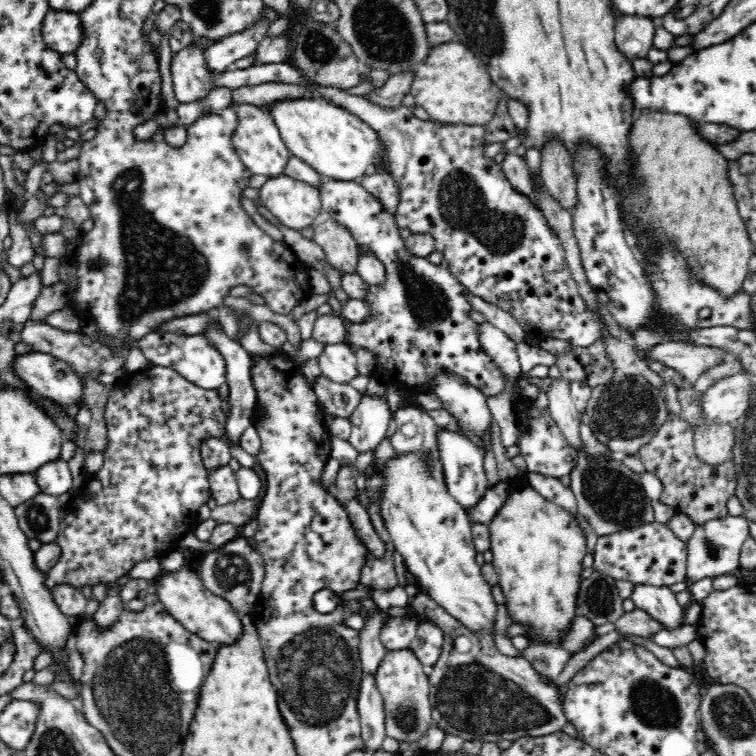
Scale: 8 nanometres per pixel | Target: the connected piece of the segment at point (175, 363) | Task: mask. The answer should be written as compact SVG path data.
M154 330L139 338L133 346L139 348L151 364L174 369L180 376L204 390L217 390L225 382L226 361L203 334L174 334Z

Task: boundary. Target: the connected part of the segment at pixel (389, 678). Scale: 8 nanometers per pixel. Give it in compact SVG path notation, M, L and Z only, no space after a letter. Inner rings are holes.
M408 649L389 651L378 665L374 678L383 698L385 733L400 742L418 742L434 725L432 703L428 696L428 675L422 669L420 659Z

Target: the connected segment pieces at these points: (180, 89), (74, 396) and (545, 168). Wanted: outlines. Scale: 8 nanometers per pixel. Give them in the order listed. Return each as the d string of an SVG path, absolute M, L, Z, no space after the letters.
M190 44L173 55L171 62L175 97L182 104L202 100L215 90L217 73L207 66L198 45Z
M31 350L16 355L13 367L13 373L41 396L62 405L83 405L81 377L70 363L56 361L52 355Z
M556 137L540 152L540 176L545 189L562 208L570 211L577 205L577 182L572 170L571 154Z

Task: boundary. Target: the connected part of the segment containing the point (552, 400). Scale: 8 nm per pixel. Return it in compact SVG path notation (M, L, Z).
M561 377L558 379L552 379L551 385L545 390L548 397L548 411L554 422L559 426L568 444L572 447L577 448L582 445L581 431L578 429L582 422L579 416L579 412L575 407L575 401L570 394L570 381L566 377Z

